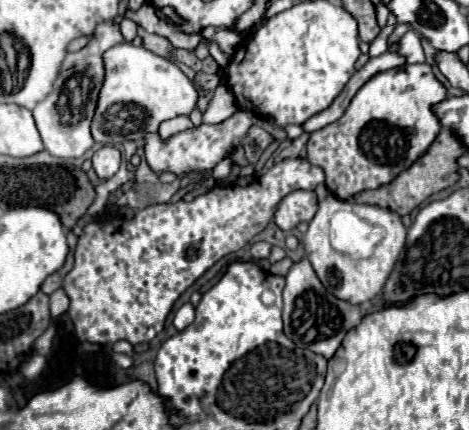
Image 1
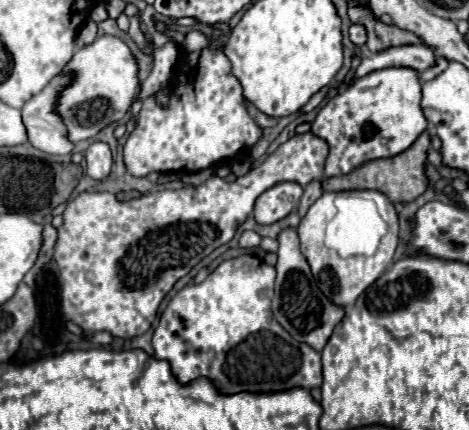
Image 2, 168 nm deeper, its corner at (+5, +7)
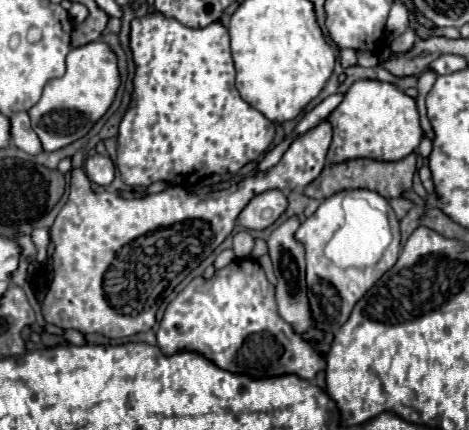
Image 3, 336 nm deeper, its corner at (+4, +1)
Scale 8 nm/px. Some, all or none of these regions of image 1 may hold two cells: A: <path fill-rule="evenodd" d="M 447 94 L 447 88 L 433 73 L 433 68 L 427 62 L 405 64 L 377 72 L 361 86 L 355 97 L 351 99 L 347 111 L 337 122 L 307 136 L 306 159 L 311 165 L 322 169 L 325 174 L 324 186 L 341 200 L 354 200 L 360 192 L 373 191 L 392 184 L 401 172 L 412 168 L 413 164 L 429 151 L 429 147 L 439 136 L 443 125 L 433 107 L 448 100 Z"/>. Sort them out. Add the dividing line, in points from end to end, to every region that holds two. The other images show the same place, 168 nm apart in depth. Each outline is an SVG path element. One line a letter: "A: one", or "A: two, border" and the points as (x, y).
A: one

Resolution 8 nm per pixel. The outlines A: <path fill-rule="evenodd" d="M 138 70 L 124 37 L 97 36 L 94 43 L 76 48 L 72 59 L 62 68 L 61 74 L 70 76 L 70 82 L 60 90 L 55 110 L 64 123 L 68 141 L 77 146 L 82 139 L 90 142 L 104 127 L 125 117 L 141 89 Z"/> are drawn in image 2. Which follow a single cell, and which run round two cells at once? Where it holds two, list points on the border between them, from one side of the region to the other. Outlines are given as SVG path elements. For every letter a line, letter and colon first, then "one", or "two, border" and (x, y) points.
A: one

